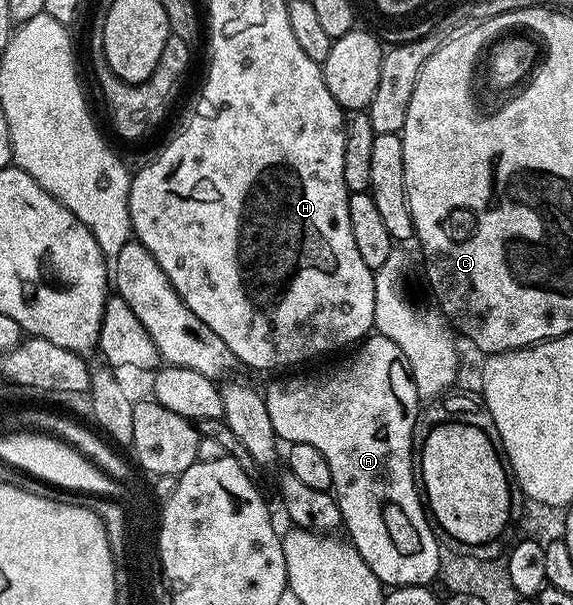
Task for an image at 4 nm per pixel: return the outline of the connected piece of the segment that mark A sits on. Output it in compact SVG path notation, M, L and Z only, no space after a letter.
M375 332L364 338L355 352L356 354L351 358L351 363L344 370L337 371L332 378L321 379L312 390L311 382L307 378L283 378L280 382L273 383L268 390L265 390L269 420L273 420L276 438L287 444L293 442L313 444L313 448L317 448L325 456L326 463L329 464L329 469L332 472L333 497L343 517L343 526L348 534L346 534L346 537L358 554L363 557L365 564L369 564L369 568L373 568L373 572L378 576L380 582L391 588L397 586L426 586L438 579L441 551L439 551L439 542L435 539L436 531L433 529L432 519L425 509L425 502L421 497L420 487L417 485L417 462L411 453L413 424L417 420L421 409L421 399L417 388L414 386L414 380L411 379L411 373L408 370L406 360L403 358L402 350L393 340L389 340Z

